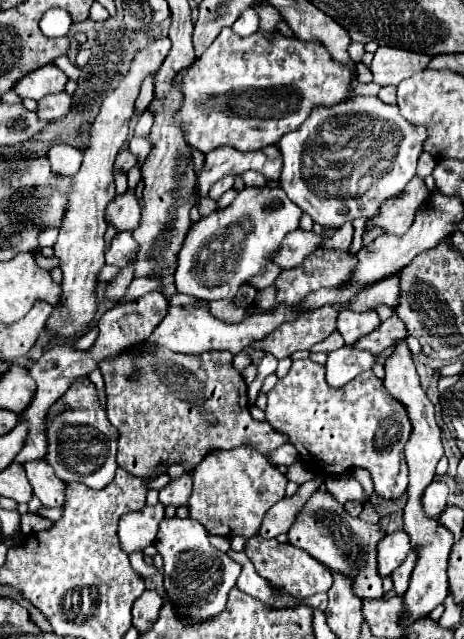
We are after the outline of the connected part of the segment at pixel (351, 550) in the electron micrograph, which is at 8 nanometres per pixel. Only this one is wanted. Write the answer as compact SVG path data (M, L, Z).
M317 490L311 494L311 498L305 502L303 510L299 512L297 520L287 532L289 542L325 566L331 568L331 572L343 572L347 576L355 578L355 594L359 598L381 598L381 576L377 574L377 542L383 538L383 532L377 524L369 524L361 518L353 518L345 512L345 508L331 496L327 490Z

